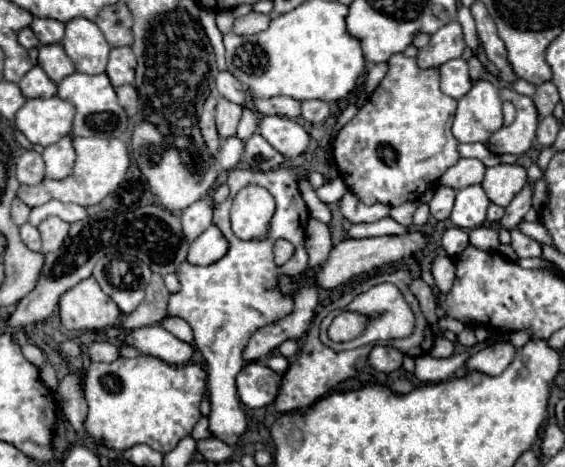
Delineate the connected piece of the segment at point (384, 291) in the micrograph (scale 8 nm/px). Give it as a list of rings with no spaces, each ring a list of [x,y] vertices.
[[[388,282],[378,284],[378,286],[372,286],[368,292],[356,296],[356,298],[346,306],[346,310],[358,312],[358,314],[366,316],[366,318],[368,318],[368,326],[366,326],[366,330],[364,330],[358,338],[354,338],[354,340],[350,340],[350,342],[340,342],[340,344],[336,344],[336,342],[332,342],[332,340],[328,338],[328,334],[326,334],[332,318],[334,318],[334,312],[328,314],[328,316],[322,320],[322,326],[320,326],[320,340],[322,340],[326,346],[330,346],[332,350],[336,350],[336,352],[360,348],[360,346],[366,346],[366,344],[378,342],[378,340],[406,338],[406,336],[411,335],[415,329],[414,313],[405,301],[404,296],[402,296],[402,292],[396,290],[396,286],[392,286],[392,284],[388,284]]]

